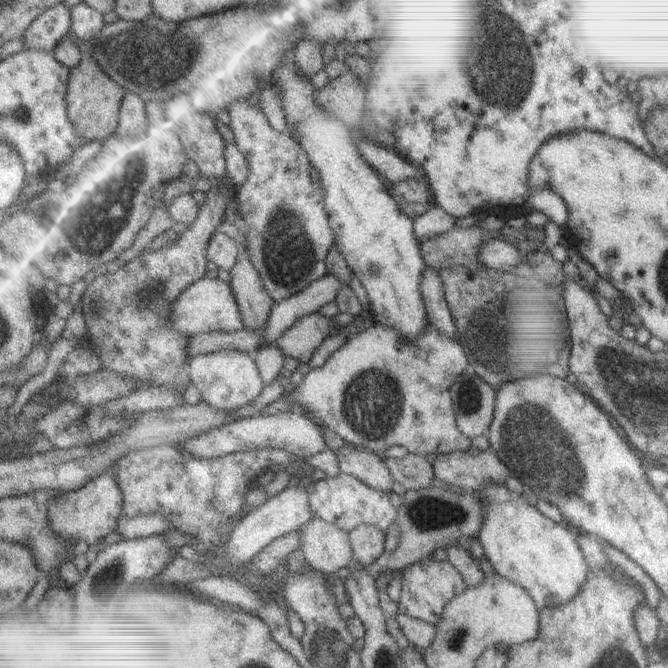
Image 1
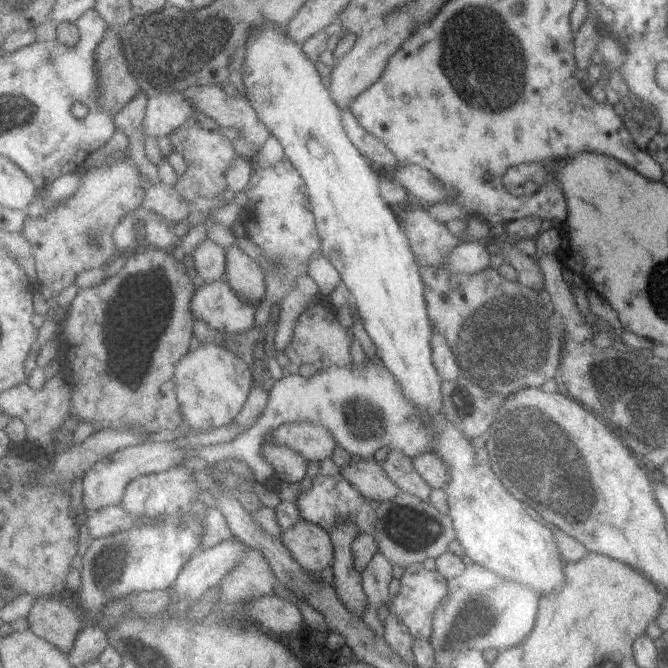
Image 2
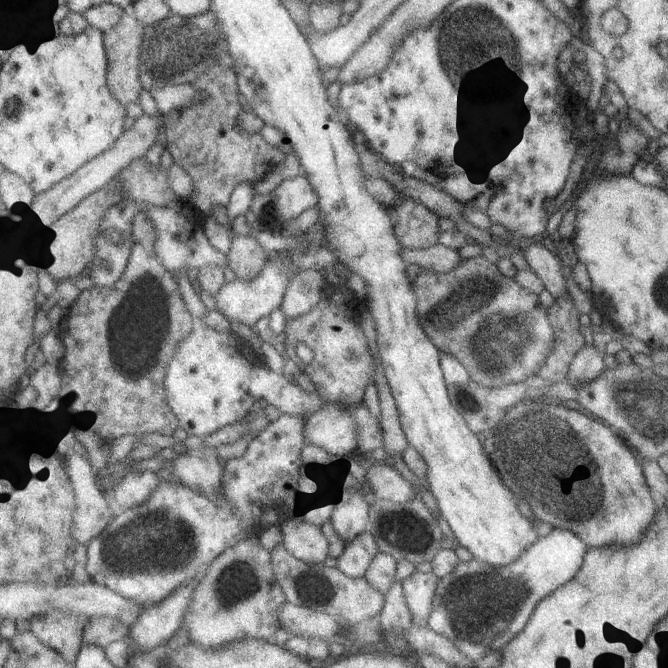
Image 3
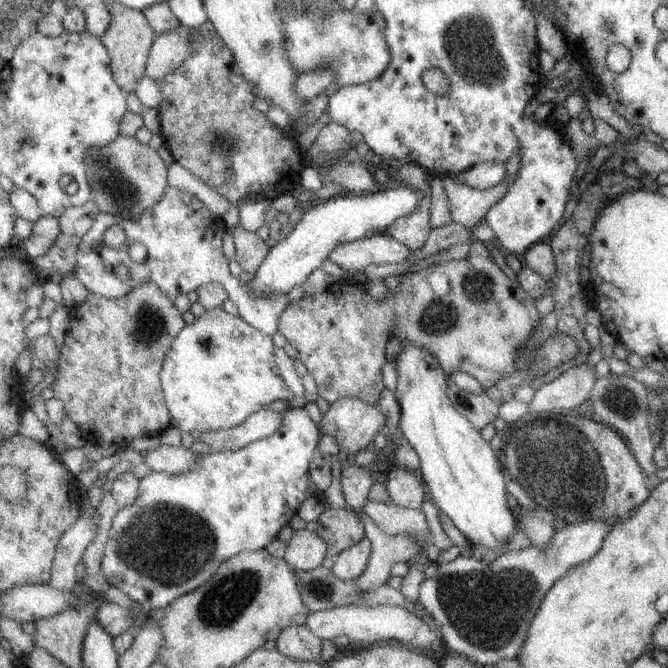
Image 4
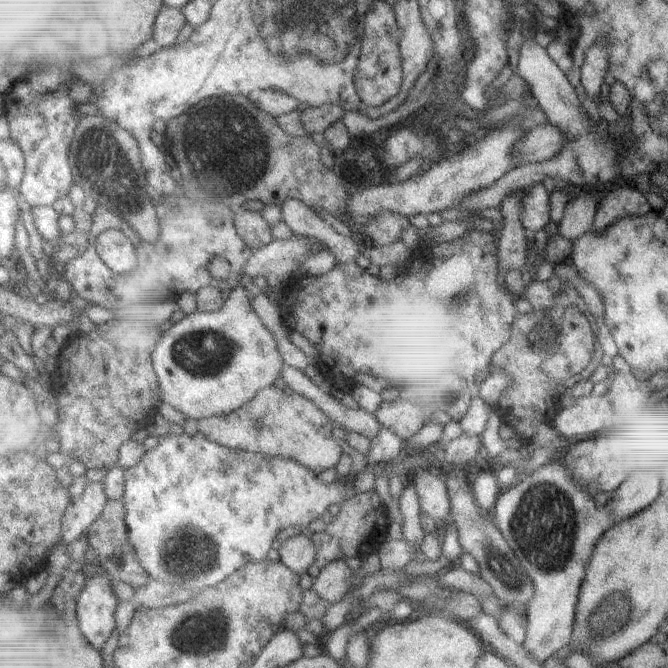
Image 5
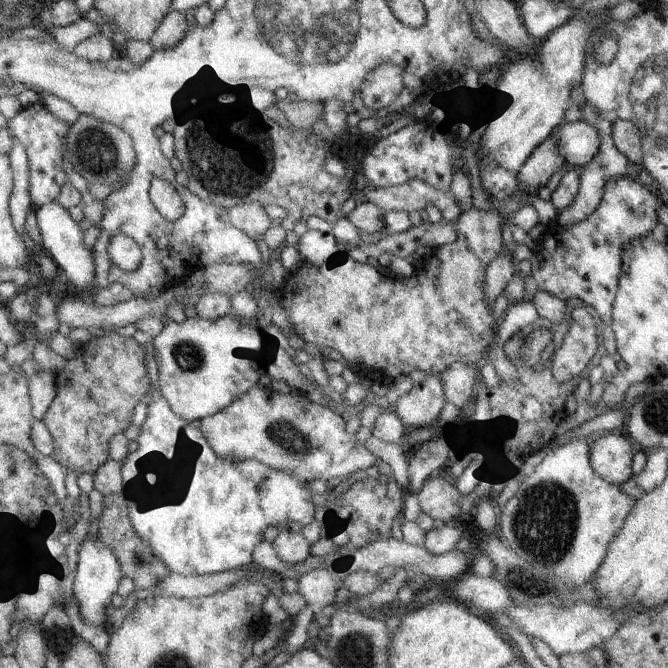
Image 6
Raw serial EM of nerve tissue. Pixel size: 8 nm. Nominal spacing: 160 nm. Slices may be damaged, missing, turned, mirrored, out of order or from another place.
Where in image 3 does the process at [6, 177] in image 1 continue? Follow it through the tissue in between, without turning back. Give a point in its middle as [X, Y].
[18, 196]

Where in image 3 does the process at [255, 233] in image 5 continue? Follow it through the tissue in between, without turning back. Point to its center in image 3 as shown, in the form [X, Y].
[248, 257]

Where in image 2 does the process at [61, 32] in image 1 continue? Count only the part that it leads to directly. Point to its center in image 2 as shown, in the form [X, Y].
[75, 2]

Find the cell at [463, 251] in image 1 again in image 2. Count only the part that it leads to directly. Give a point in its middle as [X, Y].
[431, 241]

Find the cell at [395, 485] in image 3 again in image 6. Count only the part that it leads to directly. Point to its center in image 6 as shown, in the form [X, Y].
[439, 499]

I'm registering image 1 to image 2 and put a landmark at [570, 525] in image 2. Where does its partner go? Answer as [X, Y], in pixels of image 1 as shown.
[576, 519]

